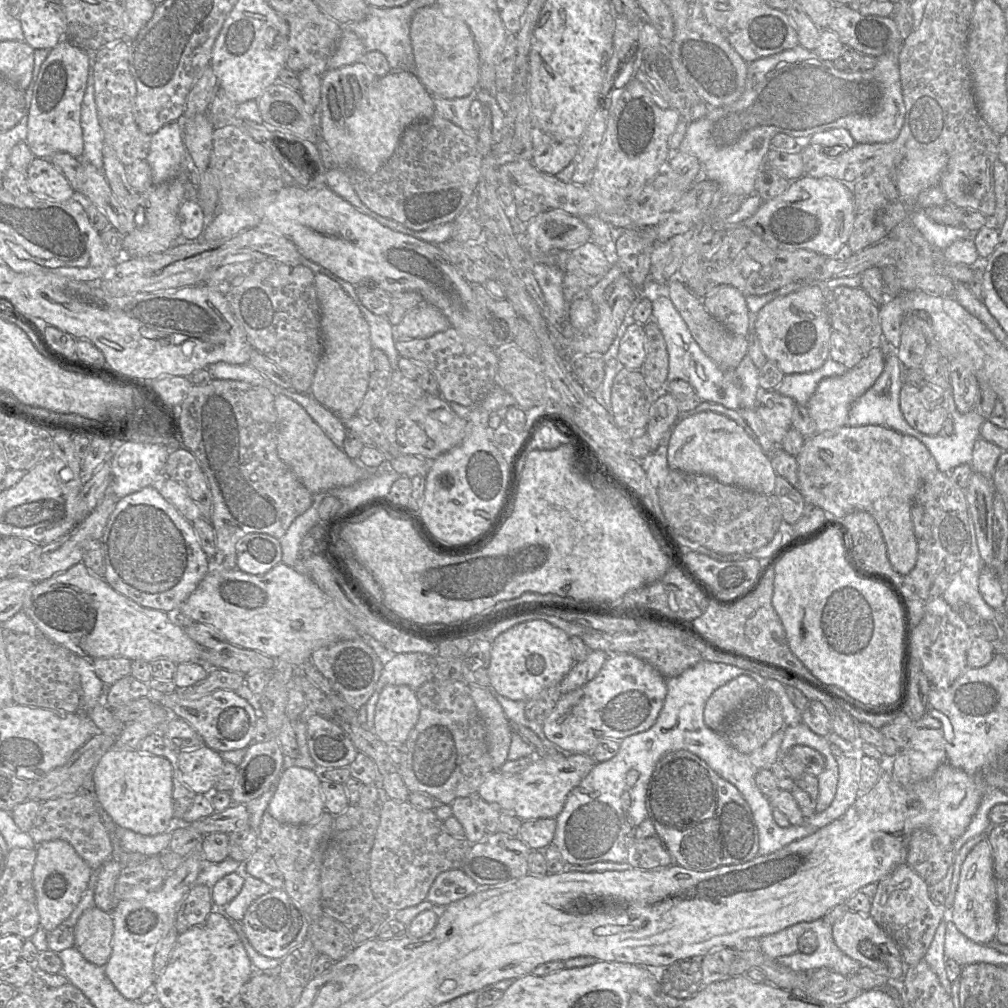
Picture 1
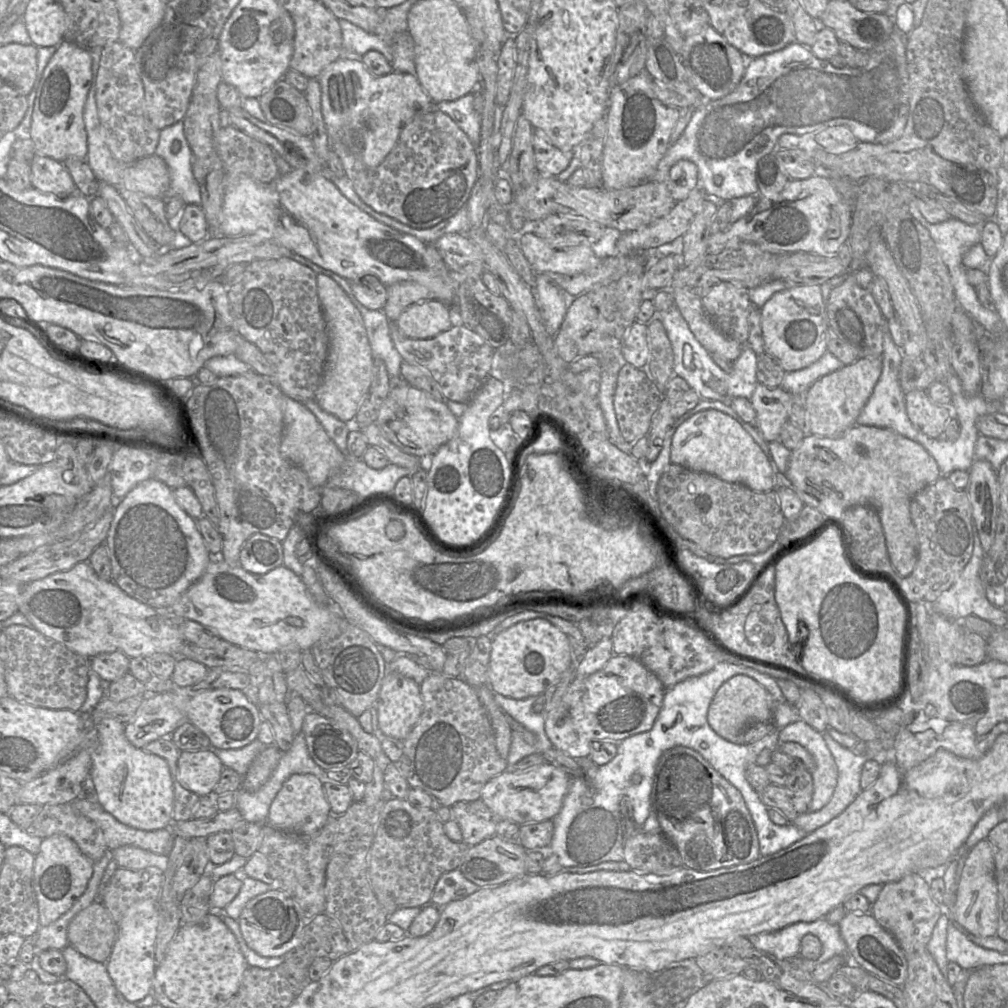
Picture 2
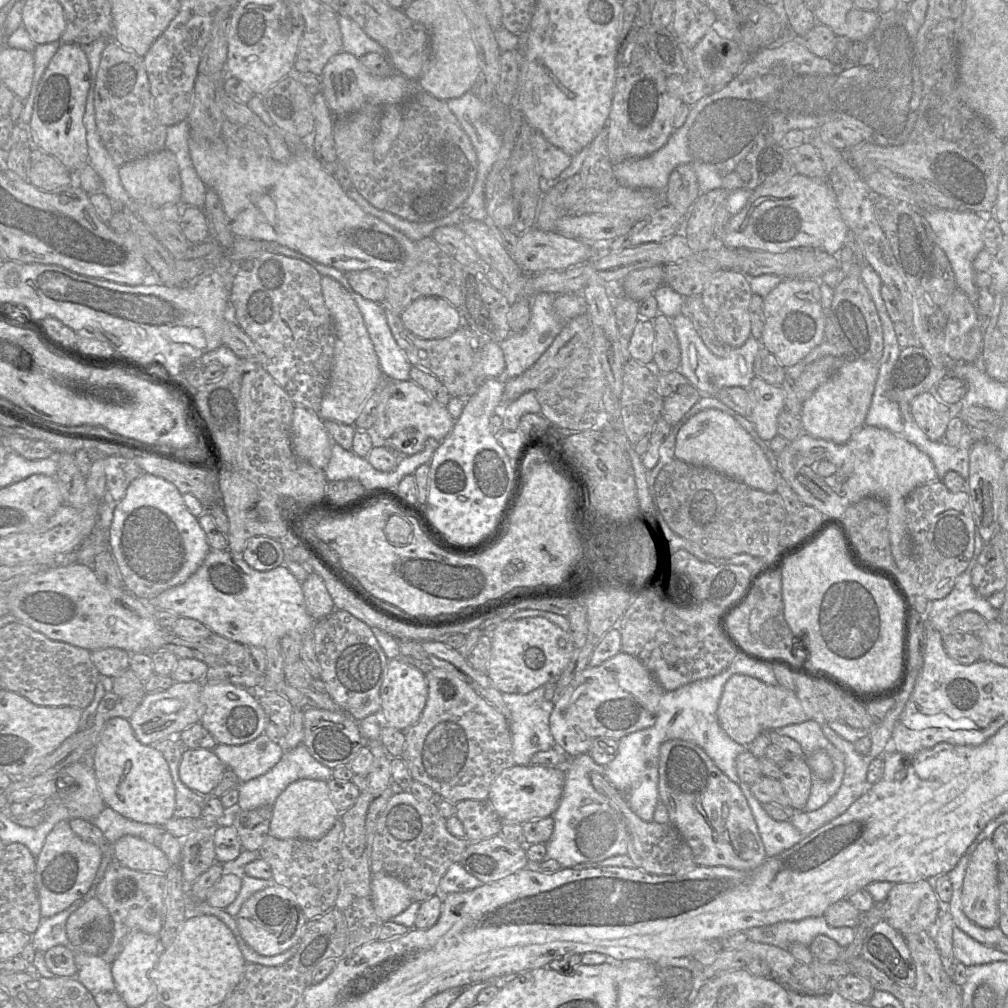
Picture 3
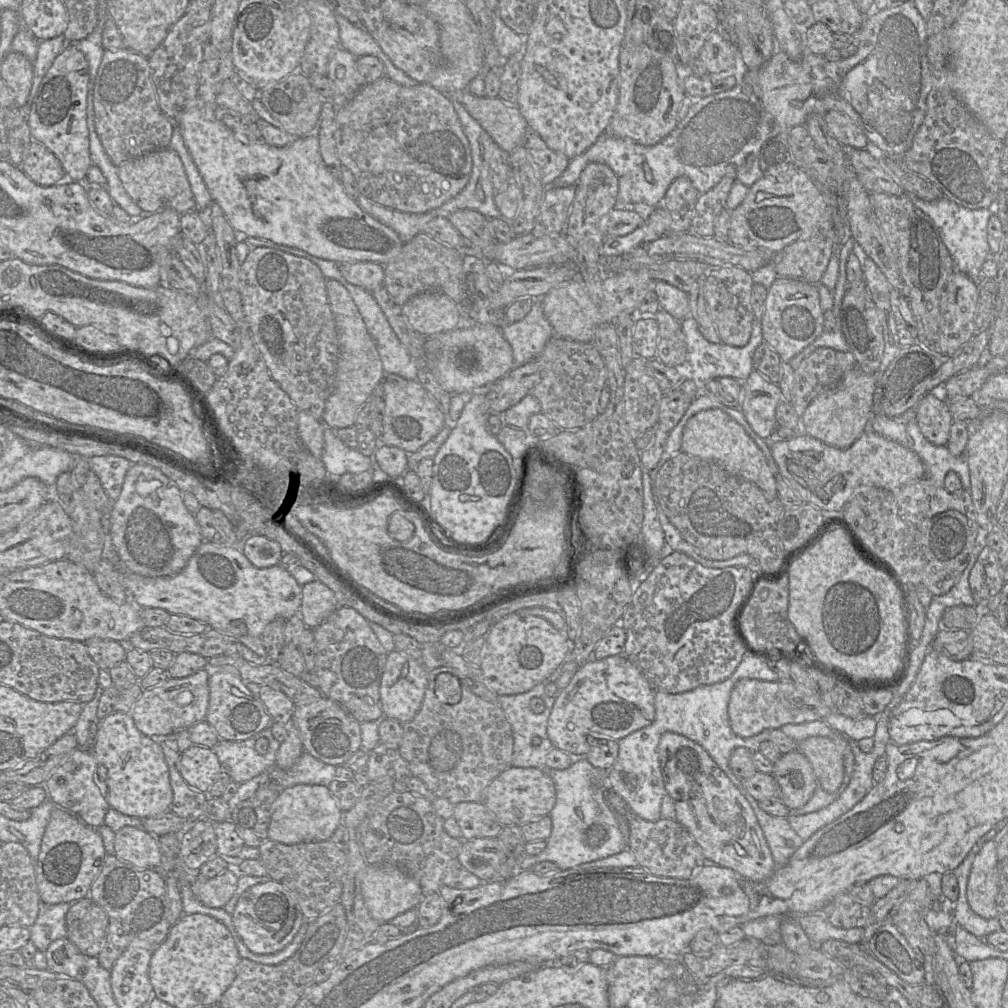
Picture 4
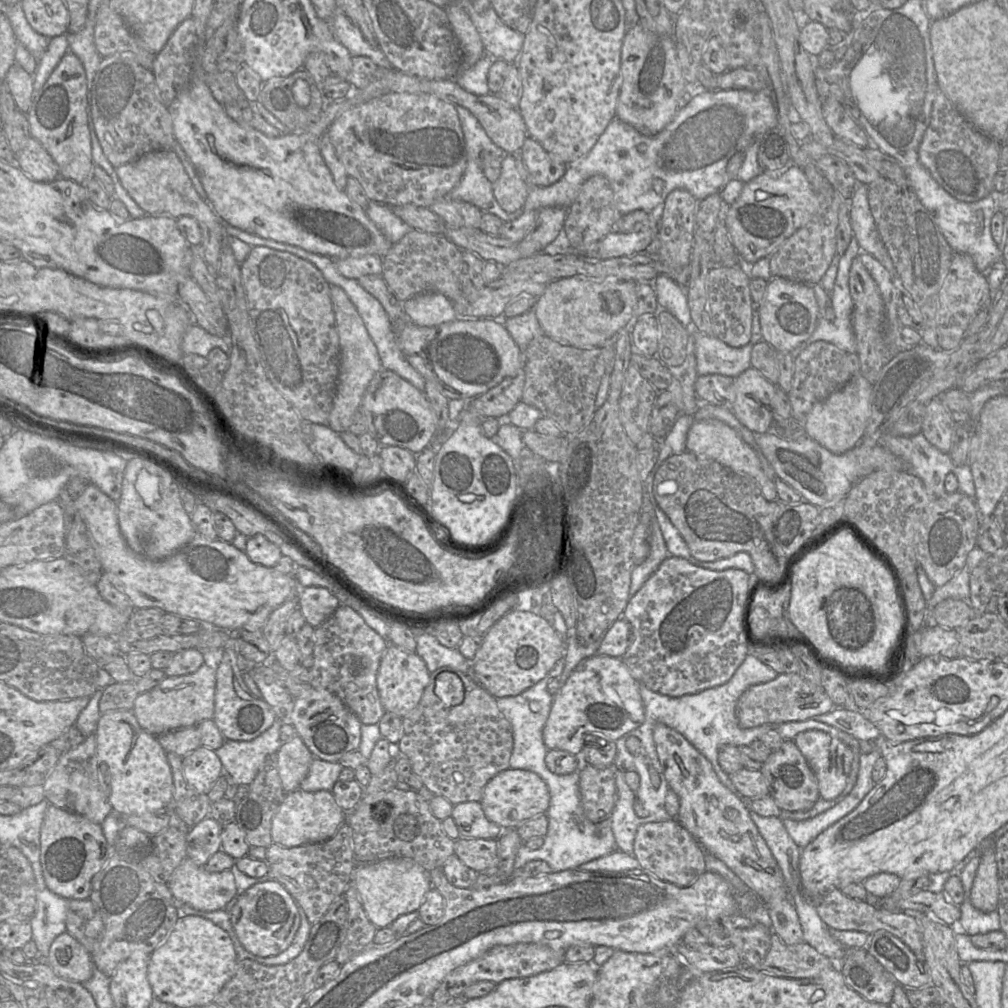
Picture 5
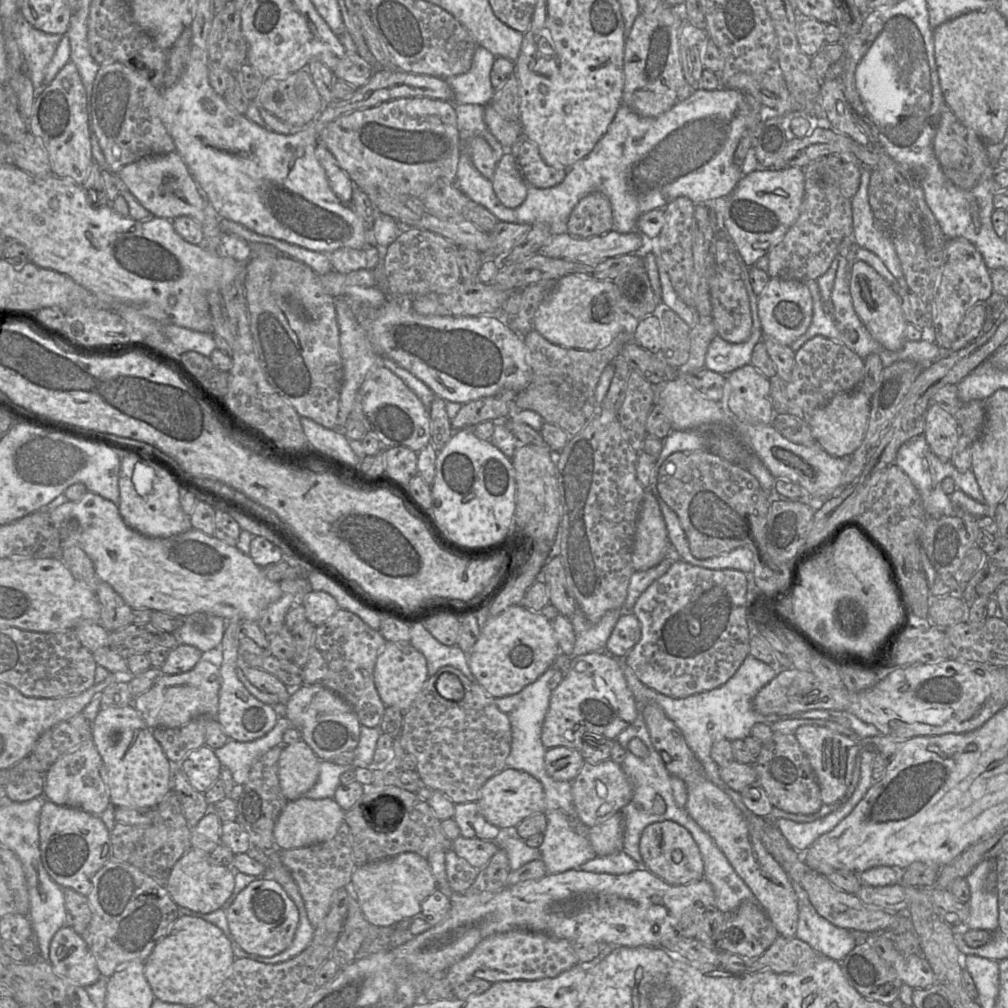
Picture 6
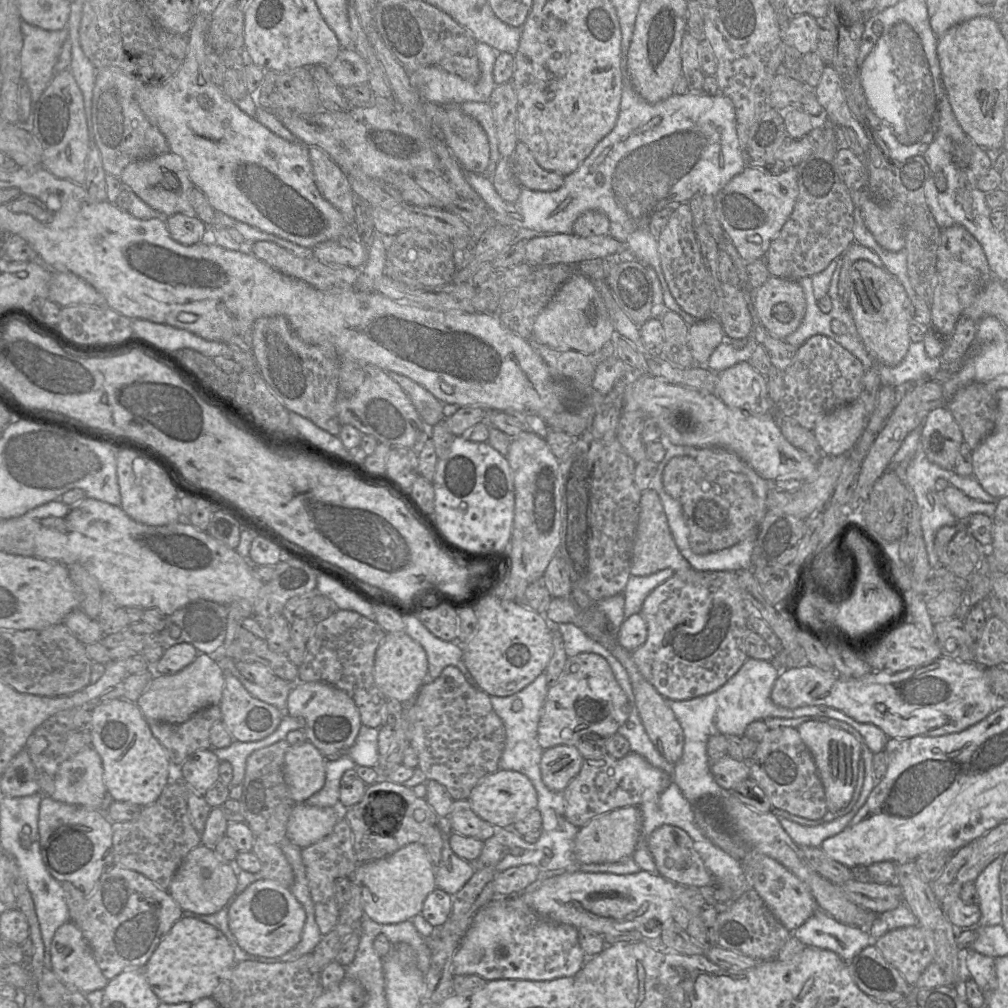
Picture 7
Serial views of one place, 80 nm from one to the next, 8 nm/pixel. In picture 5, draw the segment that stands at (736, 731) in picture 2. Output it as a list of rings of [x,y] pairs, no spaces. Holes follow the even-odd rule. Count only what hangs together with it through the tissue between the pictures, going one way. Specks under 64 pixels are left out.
[[[781,673],[769,682],[749,687],[739,698],[736,706],[738,725],[742,729],[763,724],[780,725],[786,722],[806,721],[826,714],[835,708],[821,686],[816,686],[800,674]]]

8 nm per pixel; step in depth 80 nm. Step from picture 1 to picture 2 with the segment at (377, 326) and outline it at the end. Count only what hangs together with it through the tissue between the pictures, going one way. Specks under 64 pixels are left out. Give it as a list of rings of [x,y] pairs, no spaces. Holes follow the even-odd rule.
[[[292,254],[290,258],[311,268],[316,274],[325,274],[331,277],[339,284],[363,318],[373,359],[380,359],[385,363],[388,374],[393,380],[401,378],[401,364],[403,359],[396,350],[390,336],[391,325],[395,322],[391,322],[382,310],[369,310],[363,306],[354,296],[351,289],[351,282],[330,270],[321,268],[300,255]]]

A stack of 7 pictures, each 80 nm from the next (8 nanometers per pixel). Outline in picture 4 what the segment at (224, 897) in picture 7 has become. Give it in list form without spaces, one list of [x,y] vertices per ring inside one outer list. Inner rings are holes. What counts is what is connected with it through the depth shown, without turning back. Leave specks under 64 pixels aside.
[[[229,870],[211,879],[195,878],[191,888],[195,897],[209,908],[224,907],[234,895],[238,878]]]

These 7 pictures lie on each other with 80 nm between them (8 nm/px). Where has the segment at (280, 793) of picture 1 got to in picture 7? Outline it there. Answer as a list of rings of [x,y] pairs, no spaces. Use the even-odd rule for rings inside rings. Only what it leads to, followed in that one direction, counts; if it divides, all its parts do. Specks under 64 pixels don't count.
[[[298,803],[289,816],[286,837],[300,848],[310,846],[331,833],[341,812],[340,808]]]

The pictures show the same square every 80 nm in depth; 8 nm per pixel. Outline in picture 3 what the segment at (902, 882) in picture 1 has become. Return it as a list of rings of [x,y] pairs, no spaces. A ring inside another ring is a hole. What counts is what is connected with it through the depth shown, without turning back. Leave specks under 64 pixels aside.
[[[924,879],[894,884],[886,901],[884,920],[903,936],[929,932],[939,916],[935,890]]]

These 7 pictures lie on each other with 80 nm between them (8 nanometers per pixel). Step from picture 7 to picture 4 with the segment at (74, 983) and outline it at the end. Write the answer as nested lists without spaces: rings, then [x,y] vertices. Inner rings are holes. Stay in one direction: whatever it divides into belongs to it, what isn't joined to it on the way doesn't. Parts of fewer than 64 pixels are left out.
[[[67,937],[53,941],[45,954],[50,971],[61,976],[81,979],[88,956],[79,951]]]

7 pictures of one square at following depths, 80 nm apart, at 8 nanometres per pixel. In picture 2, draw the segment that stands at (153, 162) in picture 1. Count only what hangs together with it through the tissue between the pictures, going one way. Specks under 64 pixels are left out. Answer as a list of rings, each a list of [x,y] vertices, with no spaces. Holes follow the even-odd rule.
[[[183,121],[160,130],[154,154],[161,157],[168,168],[170,185],[166,199],[177,197],[185,205],[201,206],[200,186],[193,176],[194,155],[184,134]]]

